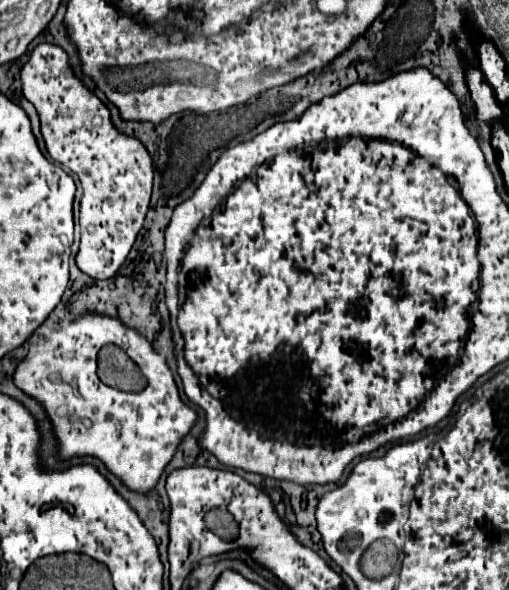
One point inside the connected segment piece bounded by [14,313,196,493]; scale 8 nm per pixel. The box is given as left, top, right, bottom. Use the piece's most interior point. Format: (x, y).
(135, 434)

